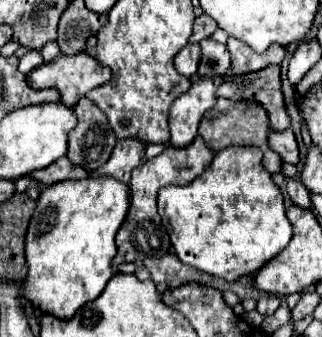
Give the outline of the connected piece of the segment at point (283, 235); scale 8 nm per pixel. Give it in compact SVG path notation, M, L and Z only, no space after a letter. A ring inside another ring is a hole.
M228 146L216 152L212 164L194 182L160 190L158 212L178 258L228 282L258 272L292 238L284 196L264 168L258 148Z

